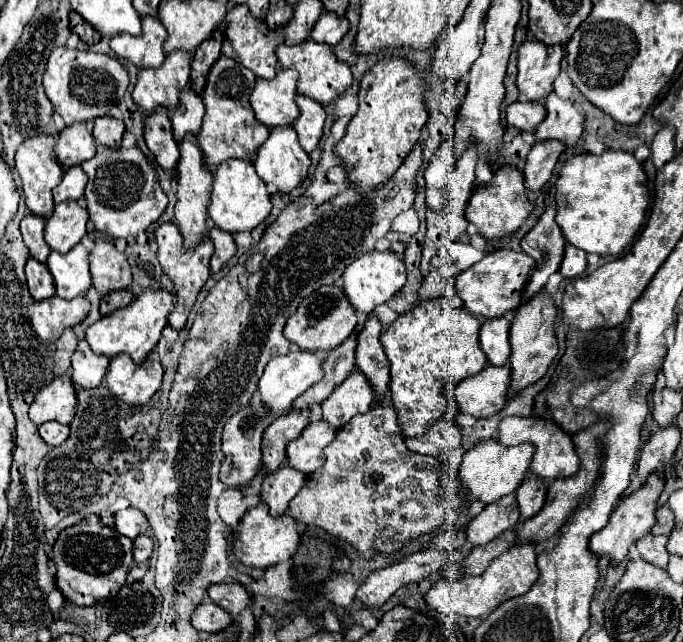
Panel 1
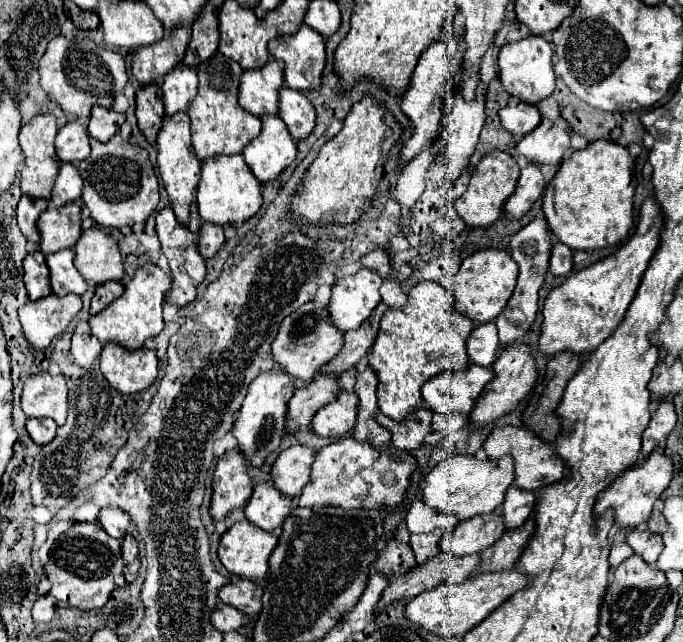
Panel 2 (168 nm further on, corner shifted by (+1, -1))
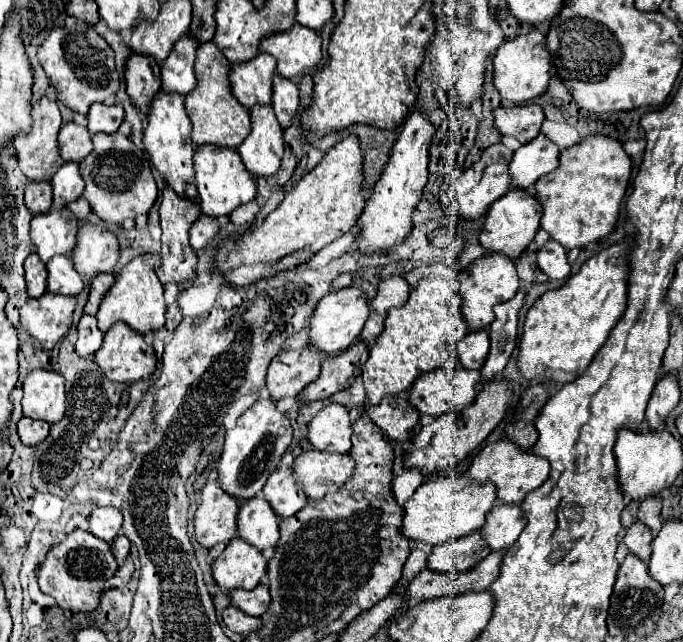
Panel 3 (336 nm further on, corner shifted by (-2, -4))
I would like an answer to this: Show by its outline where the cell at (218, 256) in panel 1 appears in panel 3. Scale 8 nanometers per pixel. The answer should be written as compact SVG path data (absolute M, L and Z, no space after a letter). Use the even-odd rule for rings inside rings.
M201 216L193 226L191 226L191 234L193 234L193 242L191 242L191 246L193 246L193 250L201 250L201 248L205 248L215 236L217 236L217 232L219 232L219 224L217 224L217 220L215 218L211 218L211 216Z

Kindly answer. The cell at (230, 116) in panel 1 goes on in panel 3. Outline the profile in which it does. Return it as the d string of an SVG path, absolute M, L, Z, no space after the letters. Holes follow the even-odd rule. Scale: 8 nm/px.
M205 42L197 50L197 60L195 60L195 74L197 74L197 86L191 94L185 96L185 110L193 122L193 144L203 146L203 144L213 144L213 146L223 146L223 148L237 148L243 138L251 132L251 114L247 108L243 108L233 92L231 92L231 80L229 80L231 64L229 60L217 50L213 42Z

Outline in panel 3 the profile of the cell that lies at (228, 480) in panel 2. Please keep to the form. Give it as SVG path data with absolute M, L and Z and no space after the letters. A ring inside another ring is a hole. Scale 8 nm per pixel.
M207 480L201 488L201 504L195 512L195 540L201 542L207 548L213 548L217 542L229 542L237 532L237 512L239 512L239 500L231 498L221 486L219 480Z

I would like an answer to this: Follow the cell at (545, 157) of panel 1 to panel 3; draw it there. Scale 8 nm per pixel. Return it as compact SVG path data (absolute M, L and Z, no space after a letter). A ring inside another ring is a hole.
M513 188L503 198L495 200L493 206L487 212L487 218L483 222L483 230L479 234L479 242L489 252L501 252L507 256L519 256L535 238L535 232L539 230L539 222L543 216L543 208L539 206L535 194L529 194L527 190Z

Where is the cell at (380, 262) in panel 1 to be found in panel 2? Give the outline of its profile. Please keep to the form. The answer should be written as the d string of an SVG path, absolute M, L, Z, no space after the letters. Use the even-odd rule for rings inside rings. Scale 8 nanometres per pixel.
M360 269L350 277L340 279L332 289L328 317L342 333L358 329L380 303L382 277L370 269Z

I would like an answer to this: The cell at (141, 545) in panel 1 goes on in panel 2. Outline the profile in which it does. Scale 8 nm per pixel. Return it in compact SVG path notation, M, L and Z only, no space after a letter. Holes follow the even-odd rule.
M126 533L124 539L122 539L122 559L124 559L124 563L132 563L136 559L136 555L138 555L138 541L130 533Z

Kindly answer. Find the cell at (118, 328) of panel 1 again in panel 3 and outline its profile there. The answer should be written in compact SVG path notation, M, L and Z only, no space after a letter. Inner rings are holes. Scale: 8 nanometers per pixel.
M145 254L133 258L117 276L117 282L113 288L105 294L101 308L97 312L97 326L101 332L107 332L107 328L115 322L125 322L131 330L137 334L147 334L161 330L165 326L165 300L163 300L163 286L157 278L157 266L161 264L161 258L157 254Z

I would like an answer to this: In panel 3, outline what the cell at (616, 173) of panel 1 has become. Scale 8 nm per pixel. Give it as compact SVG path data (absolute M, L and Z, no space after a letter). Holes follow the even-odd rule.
M589 136L563 150L557 170L537 180L535 196L543 206L541 228L553 238L537 252L537 266L543 274L547 274L547 278L555 280L571 274L565 250L585 248L587 244L601 242L613 232L619 220L621 200L629 186L629 176L631 158L623 150L623 144L607 136Z

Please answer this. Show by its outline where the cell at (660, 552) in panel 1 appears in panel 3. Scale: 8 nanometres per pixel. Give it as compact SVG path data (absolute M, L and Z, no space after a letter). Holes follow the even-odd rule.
M635 522L623 536L623 542L627 544L627 548L641 558L643 562L647 562L647 558L651 556L651 542L653 542L653 532L643 524L643 522Z

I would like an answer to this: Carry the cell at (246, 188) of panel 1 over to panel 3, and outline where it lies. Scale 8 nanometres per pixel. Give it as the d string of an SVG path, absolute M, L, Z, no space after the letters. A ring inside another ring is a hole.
M201 146L195 152L195 184L199 190L199 204L203 214L219 218L219 216L231 216L231 212L255 200L257 196L257 184L255 176L243 166L243 160L239 158L237 150L219 148L219 146Z

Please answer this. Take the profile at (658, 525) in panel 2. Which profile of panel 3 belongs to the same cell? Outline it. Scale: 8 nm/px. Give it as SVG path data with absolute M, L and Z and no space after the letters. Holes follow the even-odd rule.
M655 496L647 502L641 502L637 516L645 526L649 526L657 534L661 530L661 516L659 514L661 514L661 498Z

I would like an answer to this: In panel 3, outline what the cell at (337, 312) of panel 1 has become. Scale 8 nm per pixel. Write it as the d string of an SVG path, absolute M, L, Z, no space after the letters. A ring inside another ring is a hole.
M307 344L299 350L277 354L267 370L267 388L271 398L281 400L285 396L297 396L307 384L319 378L323 360L323 354L319 354L319 350L311 350Z

